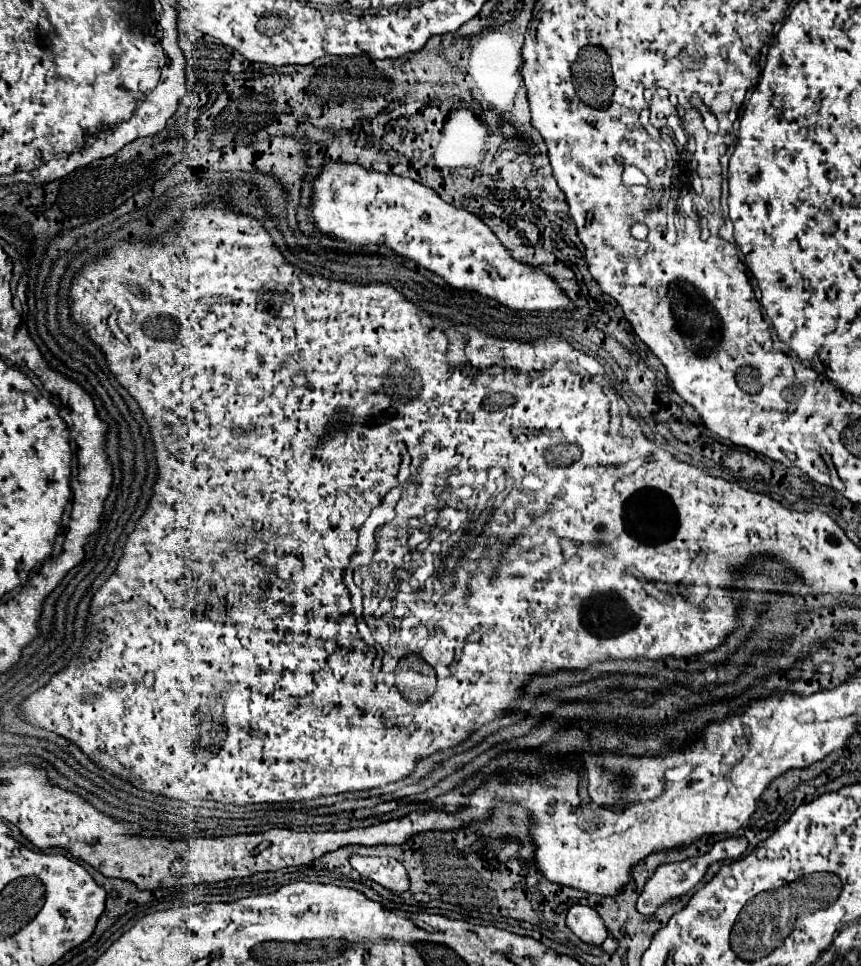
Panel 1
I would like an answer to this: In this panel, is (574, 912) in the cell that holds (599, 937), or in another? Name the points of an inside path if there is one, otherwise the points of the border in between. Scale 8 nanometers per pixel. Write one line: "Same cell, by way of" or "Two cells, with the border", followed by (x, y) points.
Same cell, by way of (587, 919)

